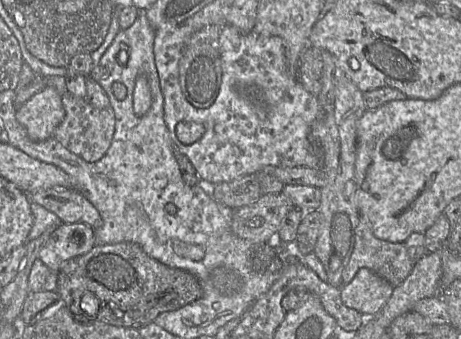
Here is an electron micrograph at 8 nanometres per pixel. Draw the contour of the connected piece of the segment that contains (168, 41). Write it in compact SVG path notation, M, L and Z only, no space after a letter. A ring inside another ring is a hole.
M183 24L162 26L155 31L153 53L160 89L164 98L164 121L176 151L184 154L194 166L200 180L216 185L262 171L266 166L294 167L312 165L308 133L319 113L318 97L308 92L288 66L281 37L265 36L254 31L241 33L231 25L223 26L219 35L222 78L218 95L212 105L198 108L184 97L179 84L179 61L189 40L189 28ZM181 121L201 123L205 132L192 144L181 142L176 126Z

